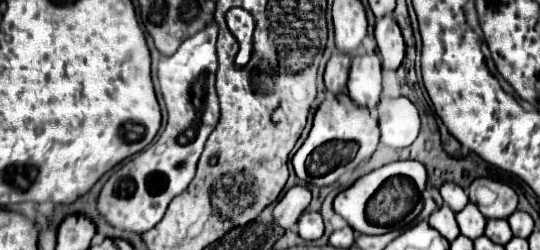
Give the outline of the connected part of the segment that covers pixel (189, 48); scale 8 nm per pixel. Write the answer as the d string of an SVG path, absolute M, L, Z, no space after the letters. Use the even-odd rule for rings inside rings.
M211 21L205 29L185 39L171 57L159 61L157 75L167 107L167 125L155 137L153 145L135 153L129 161L117 167L103 185L97 199L97 211L111 227L131 233L145 233L153 229L163 219L169 201L193 179L203 145L219 117L219 101L215 93L217 31L217 23Z

